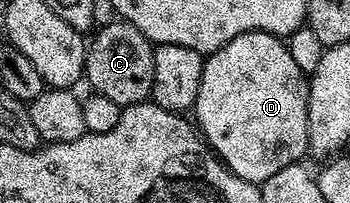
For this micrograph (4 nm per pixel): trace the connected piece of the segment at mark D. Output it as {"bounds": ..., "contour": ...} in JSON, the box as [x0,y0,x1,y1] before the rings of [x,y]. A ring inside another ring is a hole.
{"bounds":[192,31,308,185],"contour":[[[249,31],[225,43],[219,51],[209,52],[202,64],[200,93],[192,108],[193,118],[215,155],[230,168],[233,175],[261,185],[272,173],[280,173],[288,165],[299,162],[307,154],[308,76],[296,66],[285,42],[267,31]]]}

